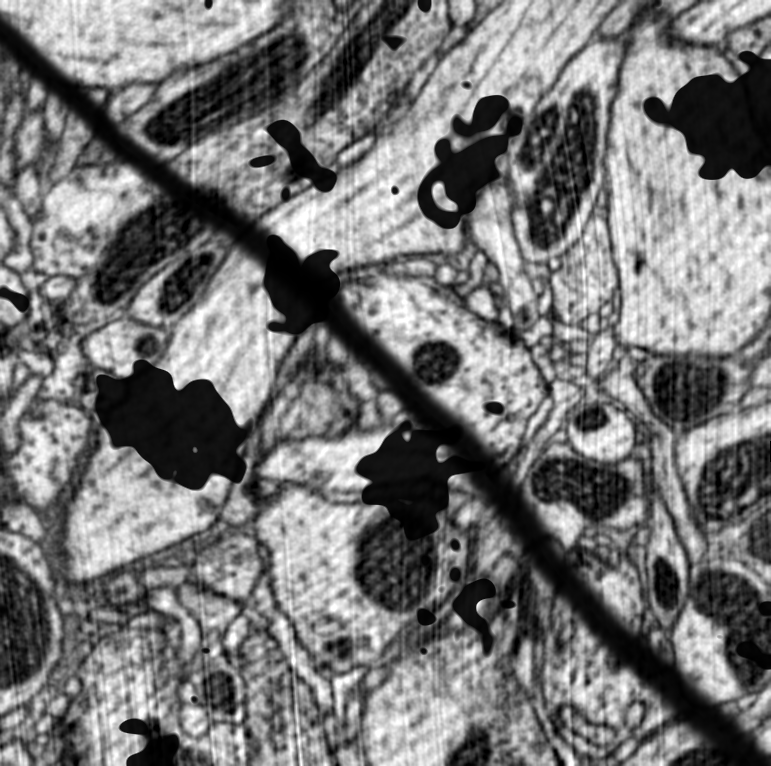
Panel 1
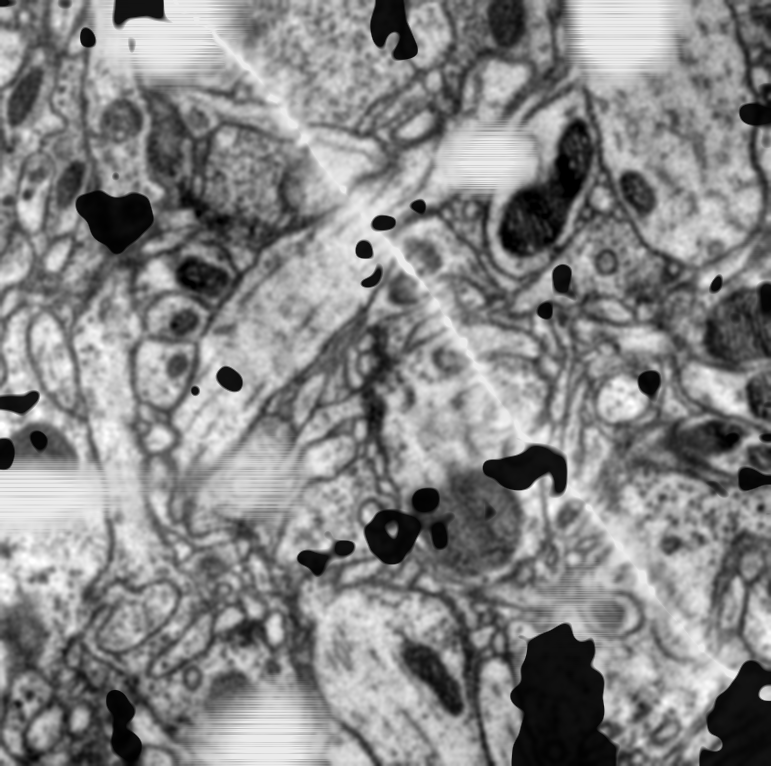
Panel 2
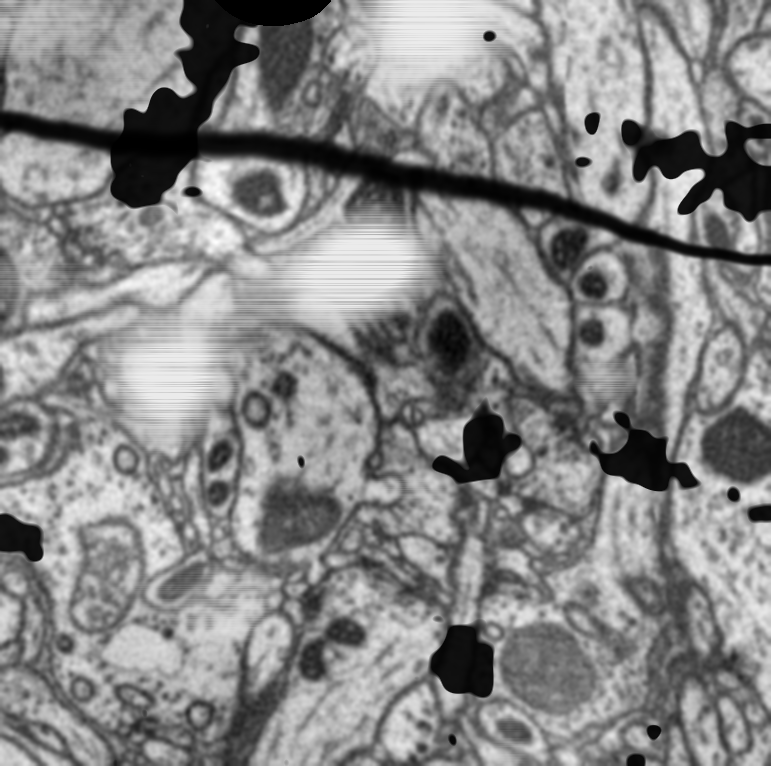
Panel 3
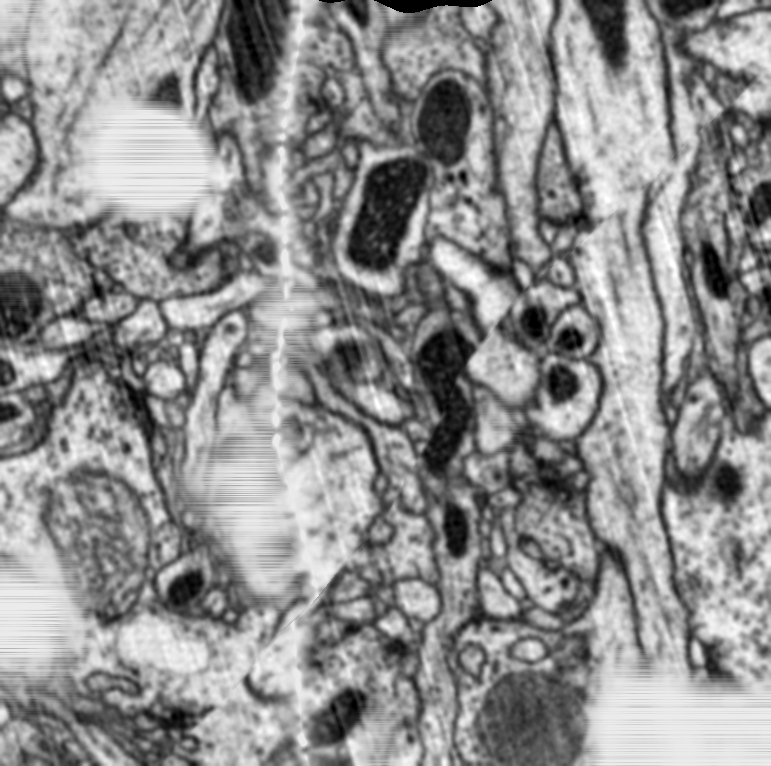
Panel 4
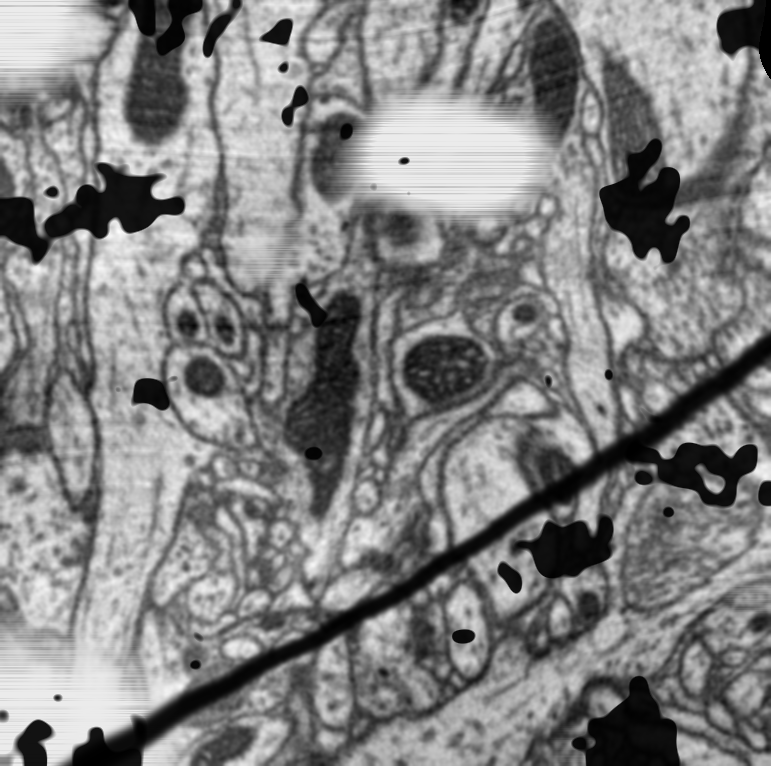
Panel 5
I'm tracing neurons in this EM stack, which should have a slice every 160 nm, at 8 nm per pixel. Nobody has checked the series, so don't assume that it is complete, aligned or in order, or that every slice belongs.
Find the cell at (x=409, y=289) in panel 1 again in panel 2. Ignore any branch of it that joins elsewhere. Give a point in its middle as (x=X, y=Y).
(x=443, y=435)

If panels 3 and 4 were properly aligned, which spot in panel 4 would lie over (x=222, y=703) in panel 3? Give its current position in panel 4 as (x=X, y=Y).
(x=223, y=736)

